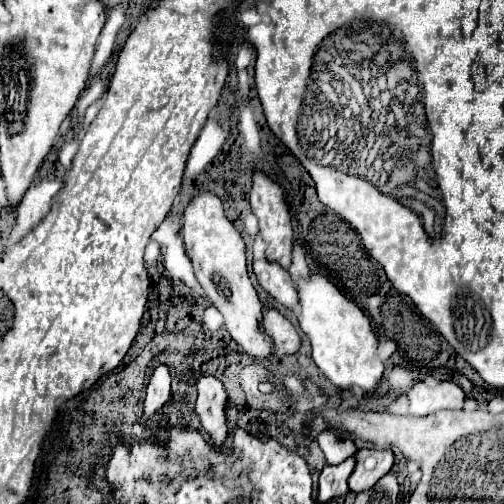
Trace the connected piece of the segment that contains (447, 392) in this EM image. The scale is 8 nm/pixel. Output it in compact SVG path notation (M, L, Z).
M443 380L437 386L417 382L407 392L407 398L409 398L409 414L429 416L441 410L459 410L463 406L465 394L455 382Z

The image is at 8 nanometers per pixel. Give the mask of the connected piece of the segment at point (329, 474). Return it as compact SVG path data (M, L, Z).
M355 456L347 458L337 466L325 466L319 476L319 502L329 502L333 498L345 496L349 492L347 478L355 470Z

